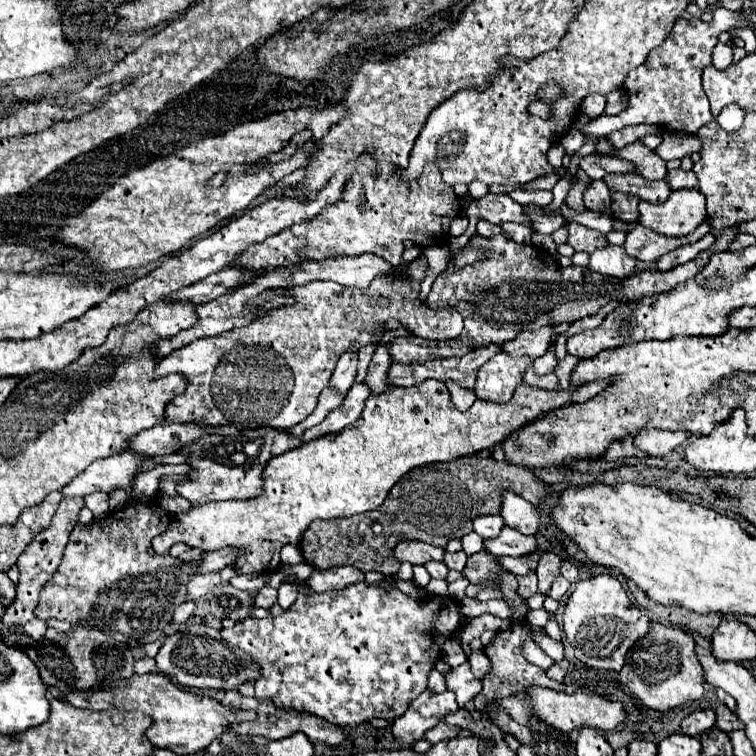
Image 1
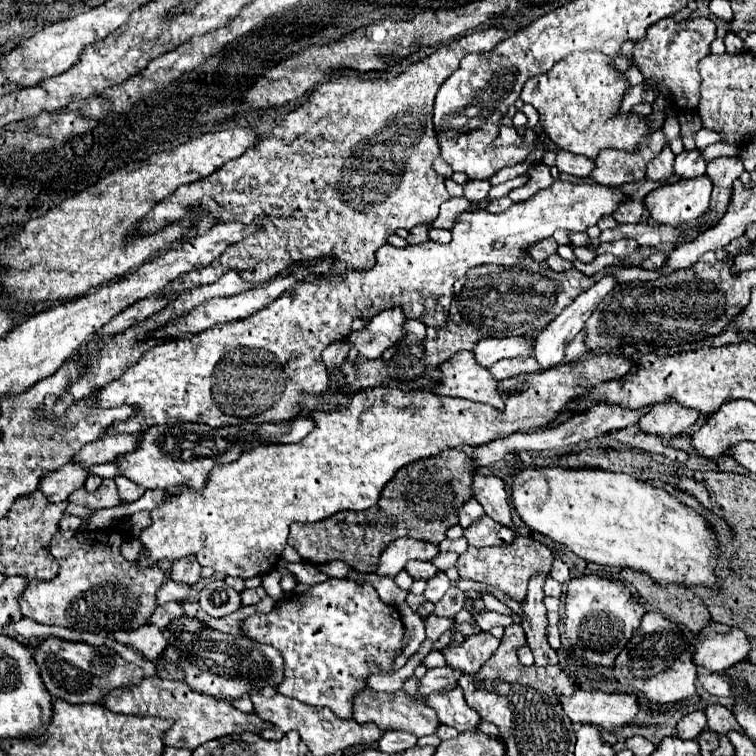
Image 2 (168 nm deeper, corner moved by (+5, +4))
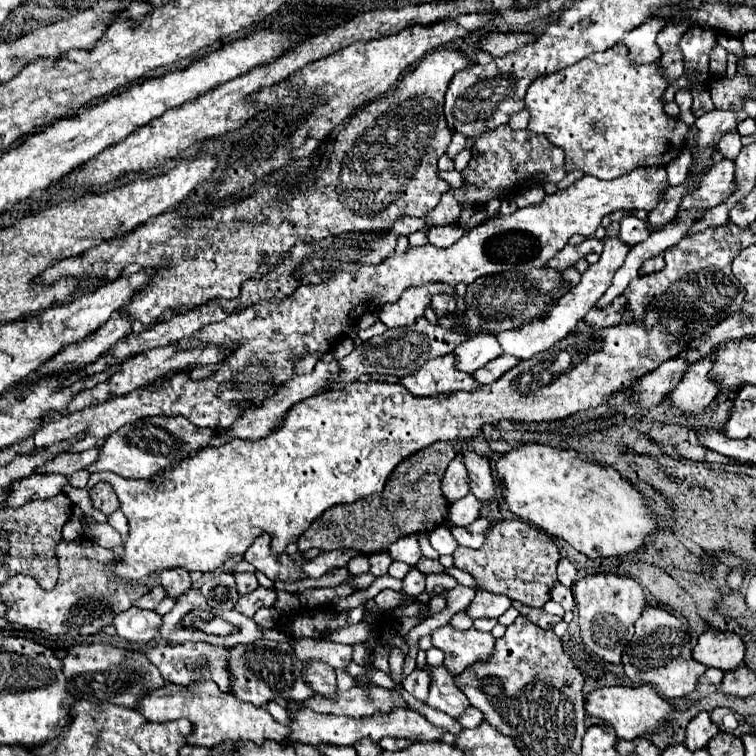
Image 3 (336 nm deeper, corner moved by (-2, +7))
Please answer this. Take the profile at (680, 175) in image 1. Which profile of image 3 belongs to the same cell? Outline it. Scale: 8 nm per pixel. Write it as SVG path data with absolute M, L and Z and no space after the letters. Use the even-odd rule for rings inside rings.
M711 110L695 120L695 126L699 128L699 144L709 146L713 142L719 142L721 136L729 130L735 130L739 122L747 118L745 110Z

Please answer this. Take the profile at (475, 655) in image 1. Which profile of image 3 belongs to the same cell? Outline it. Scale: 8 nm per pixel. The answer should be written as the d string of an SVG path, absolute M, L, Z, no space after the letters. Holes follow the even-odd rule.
M451 624L437 628L431 634L431 642L445 652L443 664L451 674L461 674L473 662L491 658L495 646L495 638L489 632L479 632L475 628L455 630Z

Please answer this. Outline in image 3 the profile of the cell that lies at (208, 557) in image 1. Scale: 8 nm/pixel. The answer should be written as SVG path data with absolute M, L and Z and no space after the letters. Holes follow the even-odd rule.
M163 570L159 572L161 586L165 586L165 596L167 598L179 598L183 592L191 588L191 576L187 570Z

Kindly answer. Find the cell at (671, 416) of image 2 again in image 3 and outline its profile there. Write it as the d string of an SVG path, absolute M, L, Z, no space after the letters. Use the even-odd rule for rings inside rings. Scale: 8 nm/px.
M707 354L695 364L691 364L689 370L685 370L681 382L669 394L671 406L679 414L701 414L719 394L717 382L709 378L711 368L713 368L713 356Z

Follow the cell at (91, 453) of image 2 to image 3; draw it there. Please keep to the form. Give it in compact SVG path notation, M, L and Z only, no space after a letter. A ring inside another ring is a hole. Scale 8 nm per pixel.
M91 448L79 454L59 454L51 460L47 460L43 466L39 466L35 472L37 474L63 474L63 476L71 476L77 470L83 470L85 466L93 464L97 460L99 448Z

